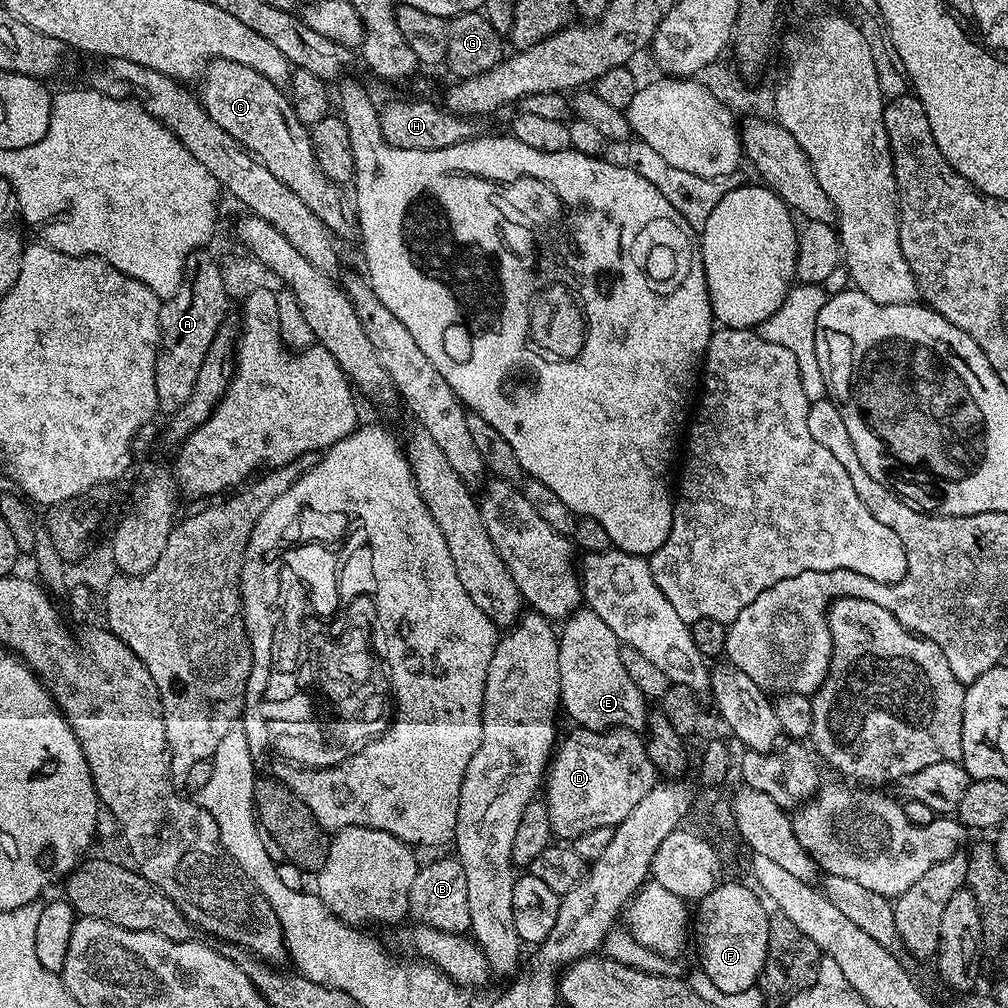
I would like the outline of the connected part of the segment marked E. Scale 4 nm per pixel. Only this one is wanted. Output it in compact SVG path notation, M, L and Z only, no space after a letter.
M577 610L563 621L558 632L560 649L560 702L573 725L602 732L610 728L645 727L650 711L646 697L634 686L626 666L622 666L620 639L590 610Z

